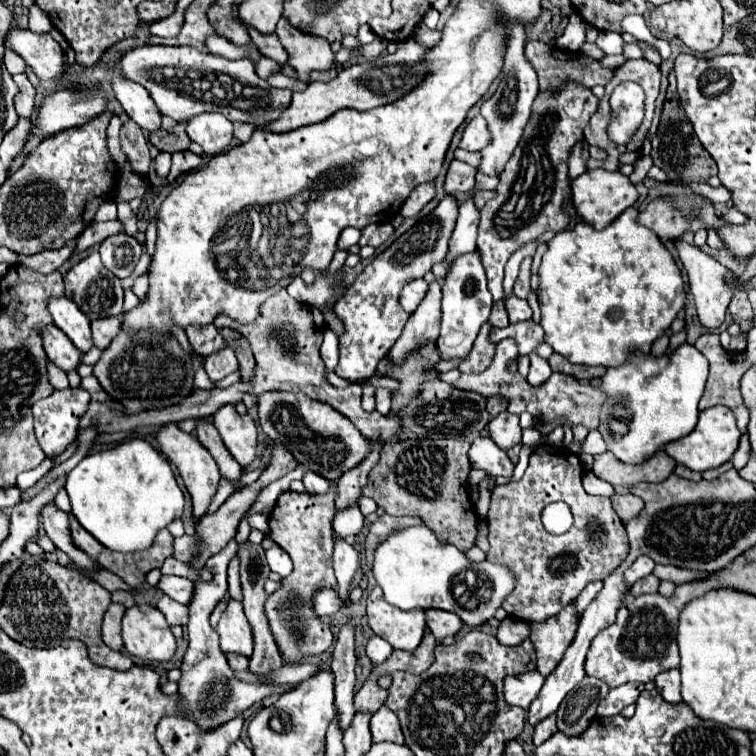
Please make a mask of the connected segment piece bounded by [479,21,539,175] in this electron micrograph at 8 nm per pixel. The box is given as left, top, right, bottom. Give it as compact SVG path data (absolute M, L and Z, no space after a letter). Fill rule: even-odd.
M505 21L503 27L505 27L505 35L507 35L507 51L505 51L505 57L503 57L499 87L481 105L481 115L487 119L489 131L493 133L493 141L489 143L489 147L485 147L485 151L481 151L479 171L485 173L485 175L499 175L503 171L505 163L513 155L513 151L515 151L515 147L517 147L517 143L523 135L523 127L525 127L525 123L529 121L529 115L531 115L533 99L539 93L537 73L529 65L529 61L525 59L525 41L527 41L525 27L521 23L513 23L513 21Z

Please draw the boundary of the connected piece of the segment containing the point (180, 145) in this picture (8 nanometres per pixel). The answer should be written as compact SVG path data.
M177 123L171 131L155 131L149 135L149 143L157 147L159 151L167 153L177 153L177 151L187 151L189 149L189 137L185 135L185 123Z

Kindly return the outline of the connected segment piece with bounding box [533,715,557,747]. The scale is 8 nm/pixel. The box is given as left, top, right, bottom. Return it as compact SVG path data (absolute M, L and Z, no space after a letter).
M551 715L549 719L543 719L543 721L535 727L535 735L533 735L533 743L535 743L535 747L539 747L541 743L545 743L553 733L557 733L555 715Z

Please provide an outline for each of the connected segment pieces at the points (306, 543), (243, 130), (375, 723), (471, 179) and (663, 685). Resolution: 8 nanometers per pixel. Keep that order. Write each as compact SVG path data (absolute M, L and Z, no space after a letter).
M331 483L333 491L325 493L325 495L309 495L309 493L293 493L293 491L287 491L283 493L279 499L277 499L277 505L269 517L269 529L271 529L271 537L273 541L283 549L287 551L287 555L291 557L293 561L293 573L289 577L283 577L281 579L281 587L271 593L265 601L265 615L267 615L267 621L269 621L269 629L273 633L273 639L281 651L281 657L285 663L293 665L293 663L299 663L303 657L309 657L309 655L321 655L329 649L331 641L333 641L333 635L331 635L331 629L329 625L325 625L313 611L313 595L321 589L331 589L337 585L337 579L335 579L335 573L333 573L333 539L331 539L331 521L333 521L333 515L335 515L335 489L337 485Z
M235 122L233 126L234 137L243 143L247 142L251 138L253 132L256 129L253 124L249 123Z
M385 705L371 717L371 733L373 733L373 741L391 741L391 743L403 743L403 733L401 733L401 725L397 715L387 709Z
M453 159L447 171L447 177L445 177L445 191L449 195L457 191L471 191L475 185L475 173L477 173L475 167Z
M669 669L669 671L663 671L661 675L657 675L655 679L657 683L657 691L663 695L665 701L673 703L673 705L679 705L683 699L681 699L681 679L679 679L679 669Z

